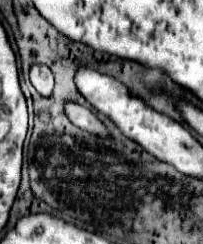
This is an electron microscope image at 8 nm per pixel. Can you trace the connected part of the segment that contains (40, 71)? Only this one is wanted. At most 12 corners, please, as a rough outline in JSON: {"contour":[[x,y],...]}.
{"contour":[[34,64],[30,70],[32,86],[50,96],[54,76],[44,64]]}

